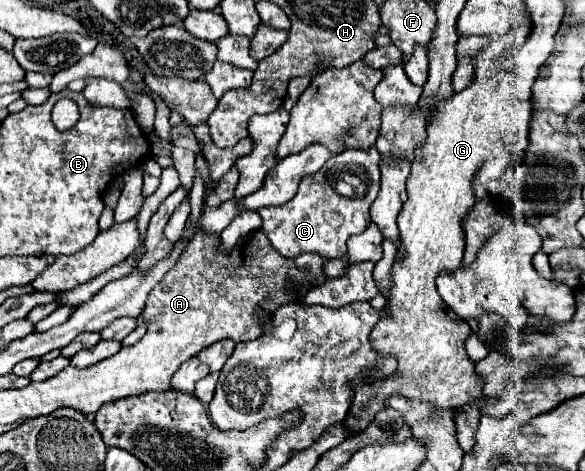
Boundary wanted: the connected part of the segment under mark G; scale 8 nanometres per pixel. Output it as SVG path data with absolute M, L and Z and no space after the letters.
M489 45L481 55L477 55L475 61L475 81L471 87L463 89L461 93L455 93L453 99L447 99L441 103L441 111L437 113L437 119L427 125L427 141L425 147L421 147L421 159L411 165L411 179L407 181L407 193L409 199L403 205L403 211L399 215L399 231L401 231L401 245L405 251L405 257L401 261L393 263L393 287L389 293L389 307L387 317L383 317L377 323L377 329L371 333L371 343L379 353L395 355L399 361L399 369L395 375L373 381L373 383L355 383L355 401L351 405L351 411L345 419L345 425L351 435L357 431L363 431L373 417L385 409L385 401L393 393L401 393L407 399L417 401L429 401L437 407L461 407L469 403L469 399L479 399L483 393L483 377L475 371L475 361L471 361L465 353L465 341L471 335L471 329L467 321L463 321L437 293L435 279L443 269L459 269L463 261L463 249L465 249L465 233L463 233L463 219L469 213L469 209L477 203L473 193L473 179L479 167L495 157L499 151L499 145L515 143L519 133L525 131L531 119L531 97L533 91L521 87L521 83L515 83L513 75L513 59L505 59L499 55L499 49L495 45Z

